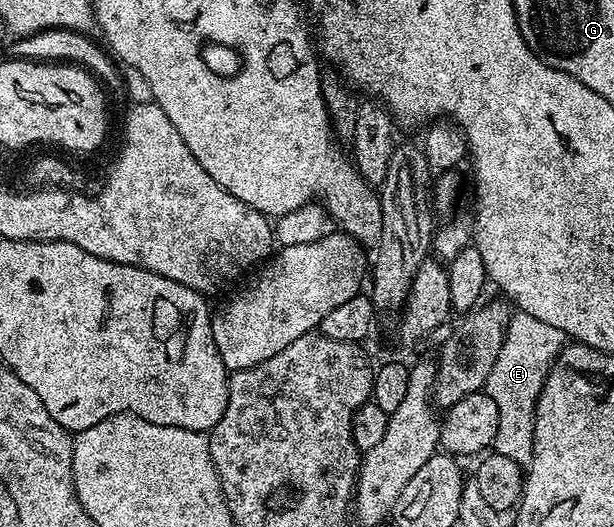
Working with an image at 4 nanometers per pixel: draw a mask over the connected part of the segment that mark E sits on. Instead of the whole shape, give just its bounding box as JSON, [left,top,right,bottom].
[483,311,566,466]

